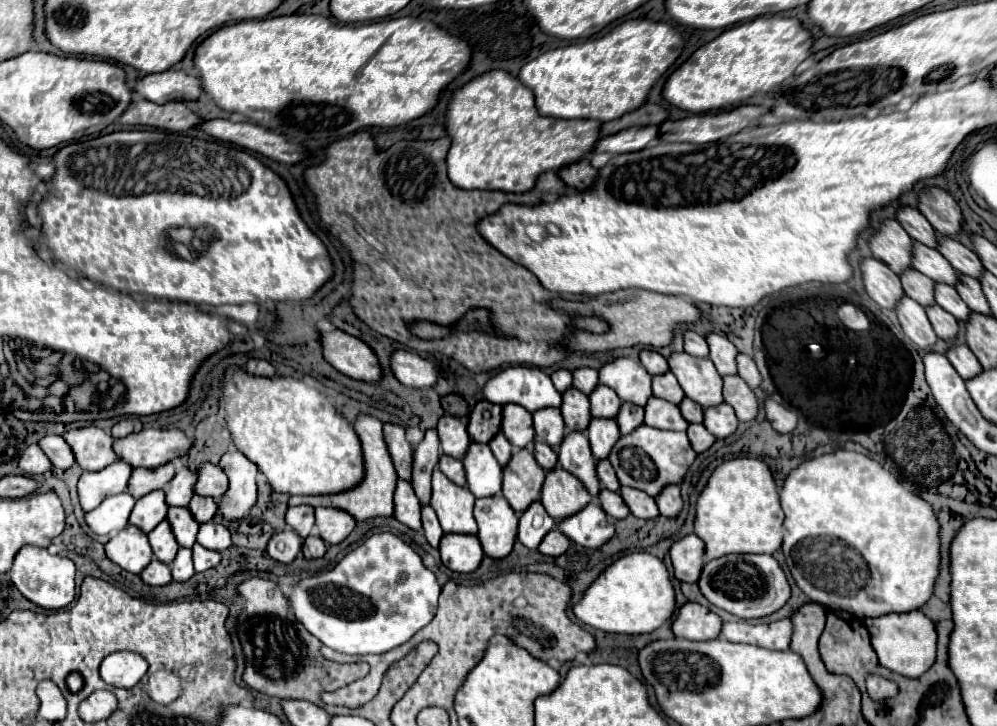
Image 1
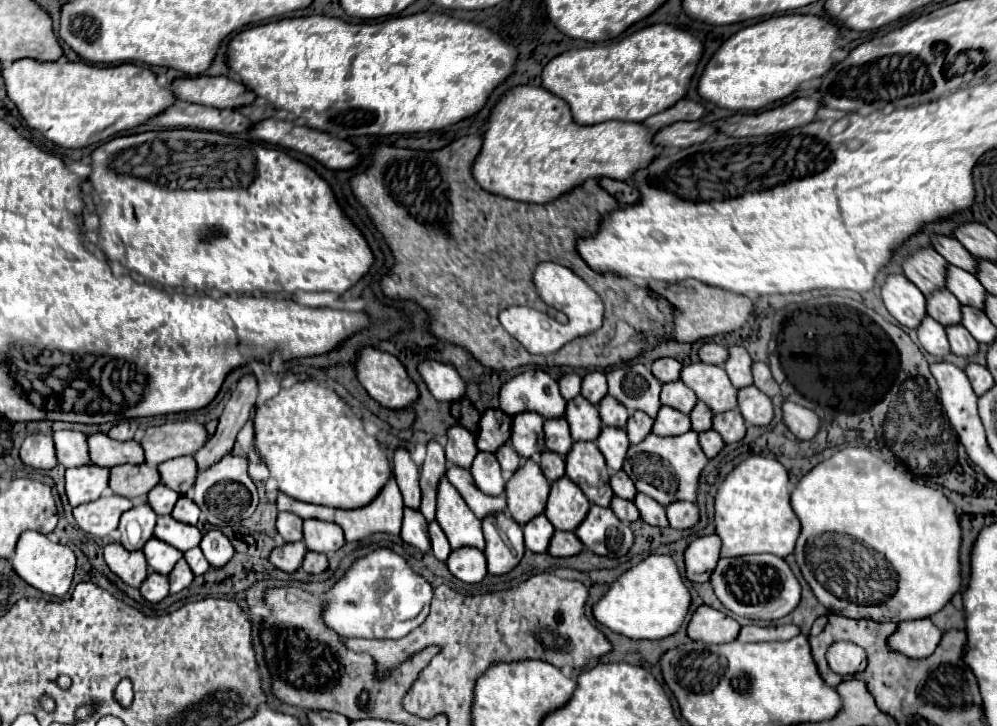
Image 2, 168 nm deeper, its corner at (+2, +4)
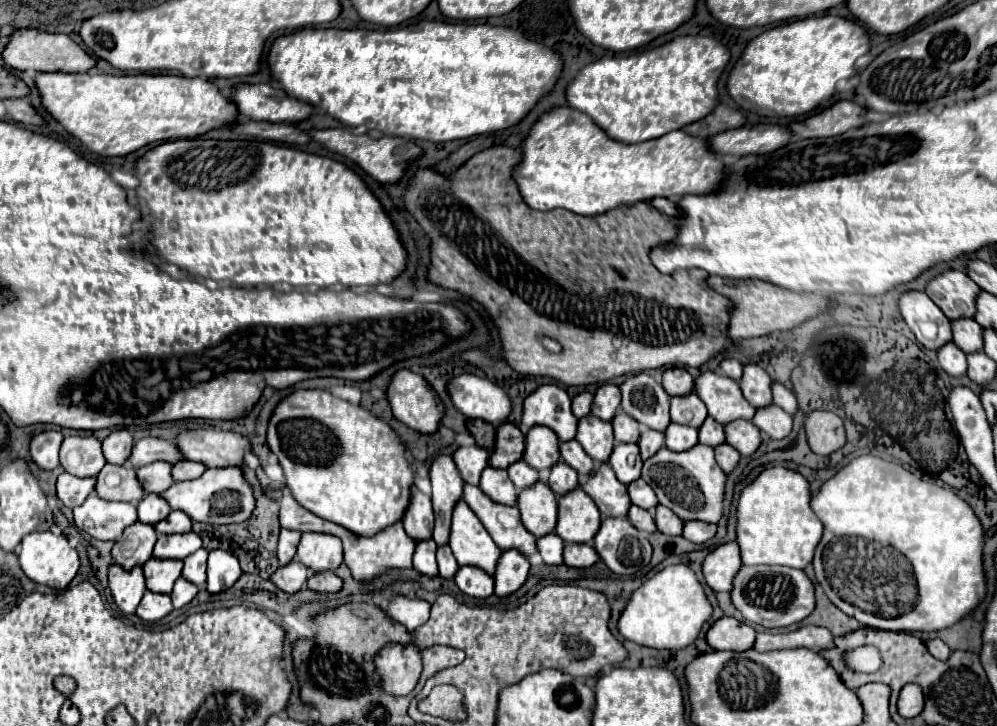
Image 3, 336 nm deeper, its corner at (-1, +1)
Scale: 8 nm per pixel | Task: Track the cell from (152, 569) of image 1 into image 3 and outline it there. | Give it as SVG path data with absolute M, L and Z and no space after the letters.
M146 592L136 614L146 622L156 622L172 612L172 600L160 592Z

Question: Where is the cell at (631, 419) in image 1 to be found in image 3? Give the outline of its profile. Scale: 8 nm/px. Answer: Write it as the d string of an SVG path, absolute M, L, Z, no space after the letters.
M644 428L638 440L638 448L640 448L640 456L642 460L646 460L648 456L652 456L652 452L660 450L664 446L664 434L656 432L652 428Z

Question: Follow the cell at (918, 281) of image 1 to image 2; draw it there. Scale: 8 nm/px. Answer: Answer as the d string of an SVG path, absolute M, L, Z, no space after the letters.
M939 289L931 297L927 297L927 311L945 327L961 323L961 303L957 301L957 297L953 297L951 291Z

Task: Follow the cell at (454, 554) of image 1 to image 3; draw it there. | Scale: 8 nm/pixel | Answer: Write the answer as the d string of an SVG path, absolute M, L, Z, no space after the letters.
M460 566L454 576L454 582L464 594L474 598L486 598L494 592L492 576L478 566Z

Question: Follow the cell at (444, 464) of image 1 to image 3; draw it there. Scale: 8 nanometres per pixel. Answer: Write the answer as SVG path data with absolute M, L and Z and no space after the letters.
M464 484L462 500L472 508L472 512L480 518L488 534L502 550L516 548L526 556L536 552L536 538L522 526L516 506L494 504L494 500L490 500L480 490L480 486L472 484Z

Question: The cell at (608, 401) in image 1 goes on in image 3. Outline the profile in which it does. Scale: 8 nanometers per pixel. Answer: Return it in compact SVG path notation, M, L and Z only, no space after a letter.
M618 412L612 418L612 428L616 442L636 442L640 436L640 424L636 424L636 420L624 412Z

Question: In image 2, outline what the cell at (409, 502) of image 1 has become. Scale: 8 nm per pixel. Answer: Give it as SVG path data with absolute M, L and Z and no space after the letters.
M405 509L401 539L403 539L407 545L419 549L421 553L429 553L429 551L431 551L427 521L425 521L425 517L423 517L421 513L417 513L417 511L413 511L413 509Z

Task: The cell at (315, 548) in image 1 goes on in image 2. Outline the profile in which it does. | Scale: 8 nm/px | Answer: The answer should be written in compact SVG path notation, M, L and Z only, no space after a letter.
M309 551L309 553L305 555L305 559L303 559L303 569L305 569L307 573L311 573L311 575L319 575L319 573L323 573L327 567L329 567L327 557L321 555L321 553Z

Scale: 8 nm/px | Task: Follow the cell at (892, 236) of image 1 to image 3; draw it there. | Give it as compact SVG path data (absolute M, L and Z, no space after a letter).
M944 270L926 284L924 292L950 320L954 320L962 316L974 316L974 302L980 286L976 286L960 270Z

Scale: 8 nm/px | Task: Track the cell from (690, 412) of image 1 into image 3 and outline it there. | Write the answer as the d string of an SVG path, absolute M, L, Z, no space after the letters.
M708 416L708 420L704 420L704 424L698 428L698 442L708 444L708 446L722 444L724 442L724 428L712 416Z

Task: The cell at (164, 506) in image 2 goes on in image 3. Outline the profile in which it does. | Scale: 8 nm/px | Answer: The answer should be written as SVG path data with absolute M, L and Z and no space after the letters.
M146 494L140 504L138 504L138 520L146 524L158 524L172 512L170 504L166 502L164 496L156 494Z

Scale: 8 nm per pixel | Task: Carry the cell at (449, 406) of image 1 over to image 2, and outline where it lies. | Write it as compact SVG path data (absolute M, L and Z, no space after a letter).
M467 399L461 401L461 403L457 403L457 405L453 403L451 413L453 413L453 417L459 421L459 425L465 425L465 429L469 429L471 433L477 431L481 413L479 413L475 407L471 407L471 403L469 403Z

